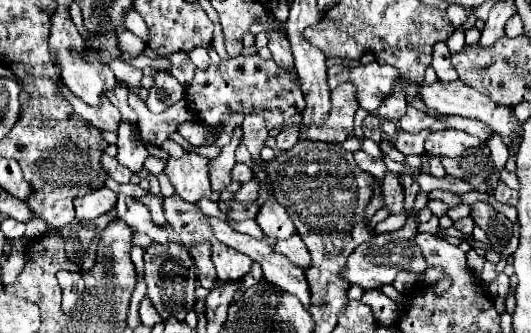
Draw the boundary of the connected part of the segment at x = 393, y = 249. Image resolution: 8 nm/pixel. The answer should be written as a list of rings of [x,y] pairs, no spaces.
[[[412,212],[412,214],[408,214],[408,218],[414,218],[414,222],[406,220],[406,224],[400,230],[378,234],[378,236],[370,238],[368,242],[360,244],[348,256],[348,262],[346,262],[344,270],[340,272],[340,278],[348,284],[356,284],[356,286],[362,286],[364,290],[368,290],[368,288],[380,288],[382,284],[392,284],[392,280],[396,276],[396,268],[422,272],[426,268],[426,264],[422,264],[422,254],[418,252],[418,244],[414,244],[414,236],[408,238],[402,234],[402,232],[416,232],[416,226],[418,226],[416,214]]]

